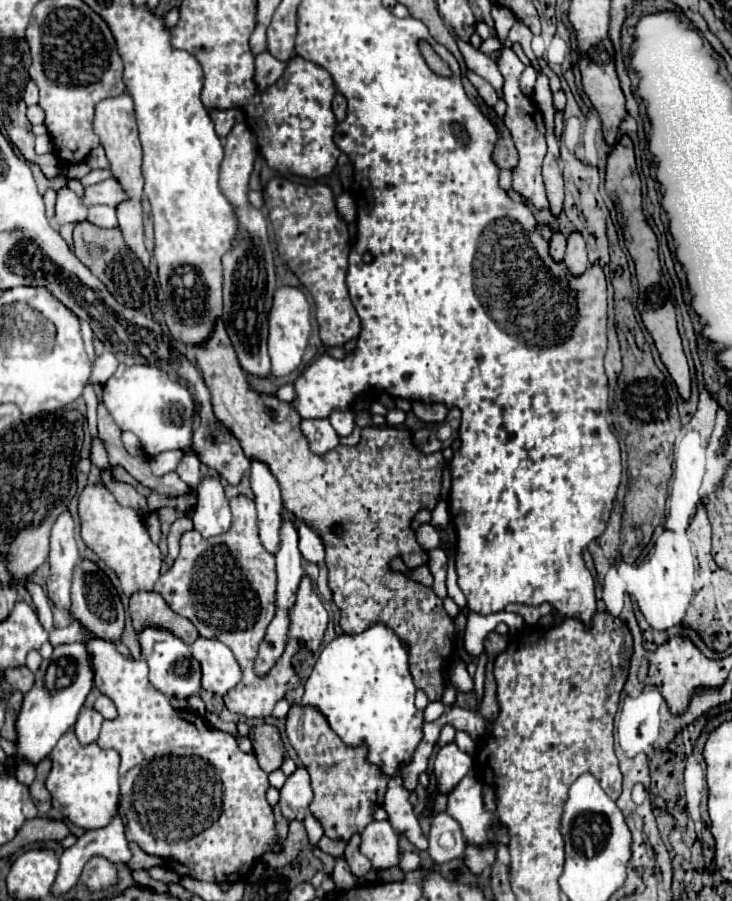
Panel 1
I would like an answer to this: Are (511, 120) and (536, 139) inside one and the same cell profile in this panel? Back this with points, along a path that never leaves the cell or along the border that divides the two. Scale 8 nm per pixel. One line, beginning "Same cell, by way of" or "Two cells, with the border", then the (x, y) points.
Same cell, by way of (532, 132)

